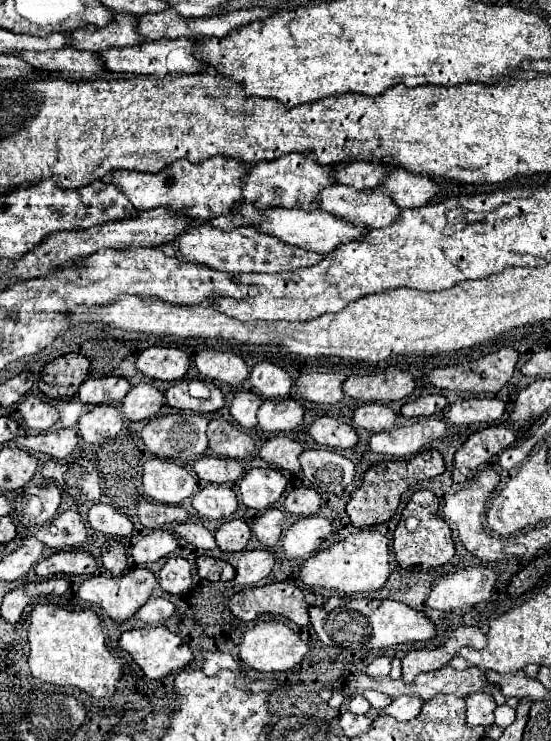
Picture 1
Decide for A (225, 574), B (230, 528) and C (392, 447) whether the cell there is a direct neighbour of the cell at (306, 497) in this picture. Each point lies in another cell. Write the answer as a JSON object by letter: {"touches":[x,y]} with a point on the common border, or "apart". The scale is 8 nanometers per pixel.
{"A":"apart","B":"apart","C":"apart"}

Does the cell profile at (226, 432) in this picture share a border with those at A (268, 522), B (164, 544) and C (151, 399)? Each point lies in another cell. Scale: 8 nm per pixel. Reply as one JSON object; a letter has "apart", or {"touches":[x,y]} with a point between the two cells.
{"A":"apart","B":"apart","C":"apart"}

